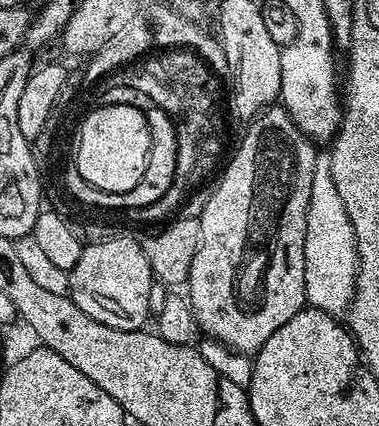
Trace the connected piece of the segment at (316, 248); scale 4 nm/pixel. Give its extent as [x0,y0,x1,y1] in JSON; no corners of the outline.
[304,152,358,316]

